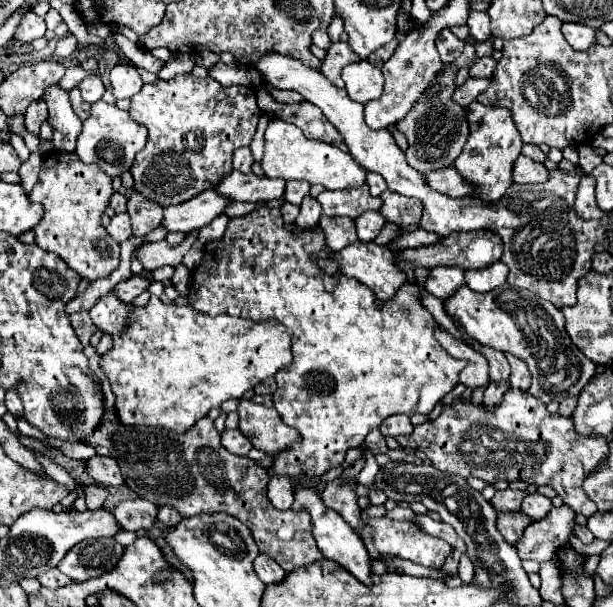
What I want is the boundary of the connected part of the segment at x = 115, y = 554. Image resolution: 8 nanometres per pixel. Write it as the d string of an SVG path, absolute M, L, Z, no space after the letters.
M90 538L74 546L58 568L74 582L84 582L114 570L122 554L124 546L118 544L114 538Z

